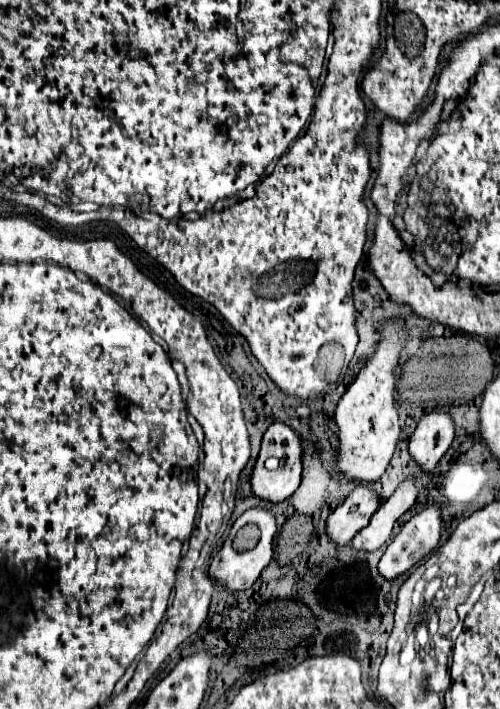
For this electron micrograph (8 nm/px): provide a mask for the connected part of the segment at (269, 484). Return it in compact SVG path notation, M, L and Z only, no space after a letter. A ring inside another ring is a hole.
M273 422L265 436L263 436L263 444L261 444L261 452L259 452L259 458L257 458L257 464L255 464L255 470L253 470L253 476L251 476L251 486L253 486L253 492L269 502L283 502L287 496L291 496L297 486L299 486L299 480L301 480L301 470L303 470L303 446L301 446L301 436L287 424L283 422ZM269 456L275 456L279 458L279 468L277 470L269 470L265 468L265 460Z

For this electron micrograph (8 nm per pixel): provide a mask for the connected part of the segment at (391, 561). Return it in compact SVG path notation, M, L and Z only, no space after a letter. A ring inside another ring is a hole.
M429 506L405 522L379 560L381 576L393 580L423 560L439 544L441 526L443 520L439 506Z

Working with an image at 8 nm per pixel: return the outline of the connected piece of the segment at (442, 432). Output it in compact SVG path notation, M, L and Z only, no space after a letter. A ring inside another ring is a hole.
M431 410L423 414L417 430L409 438L411 458L423 472L431 472L441 456L449 450L455 438L455 422L445 410Z

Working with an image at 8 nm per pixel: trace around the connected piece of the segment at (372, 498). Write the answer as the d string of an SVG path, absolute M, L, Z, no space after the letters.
M357 484L355 490L347 496L347 500L335 508L335 512L327 518L327 534L337 544L349 544L357 532L361 532L371 516L377 512L381 498L371 488Z

